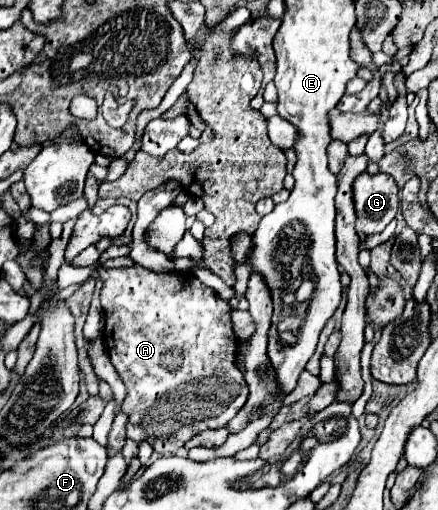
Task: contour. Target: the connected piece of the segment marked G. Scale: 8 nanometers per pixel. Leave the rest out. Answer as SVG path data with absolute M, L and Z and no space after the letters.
M362 173L354 183L356 203L356 231L382 233L386 225L396 217L400 201L398 187L390 175Z

